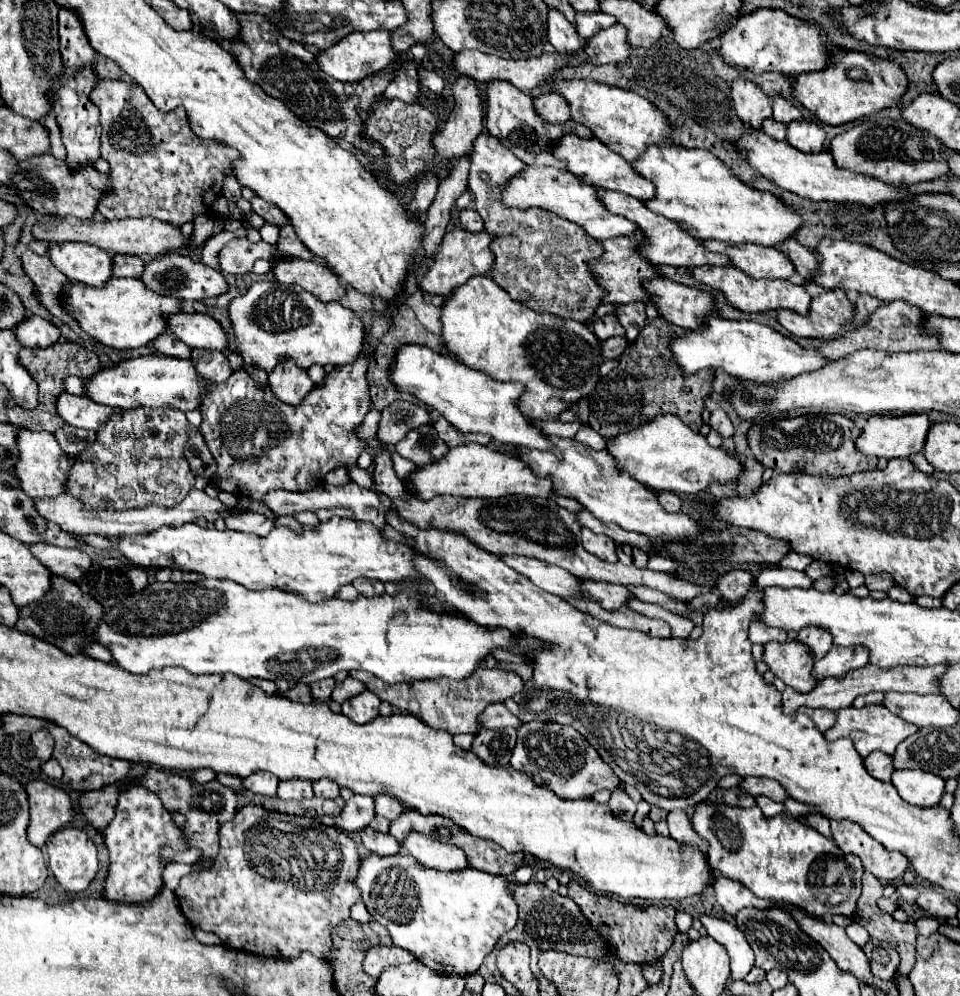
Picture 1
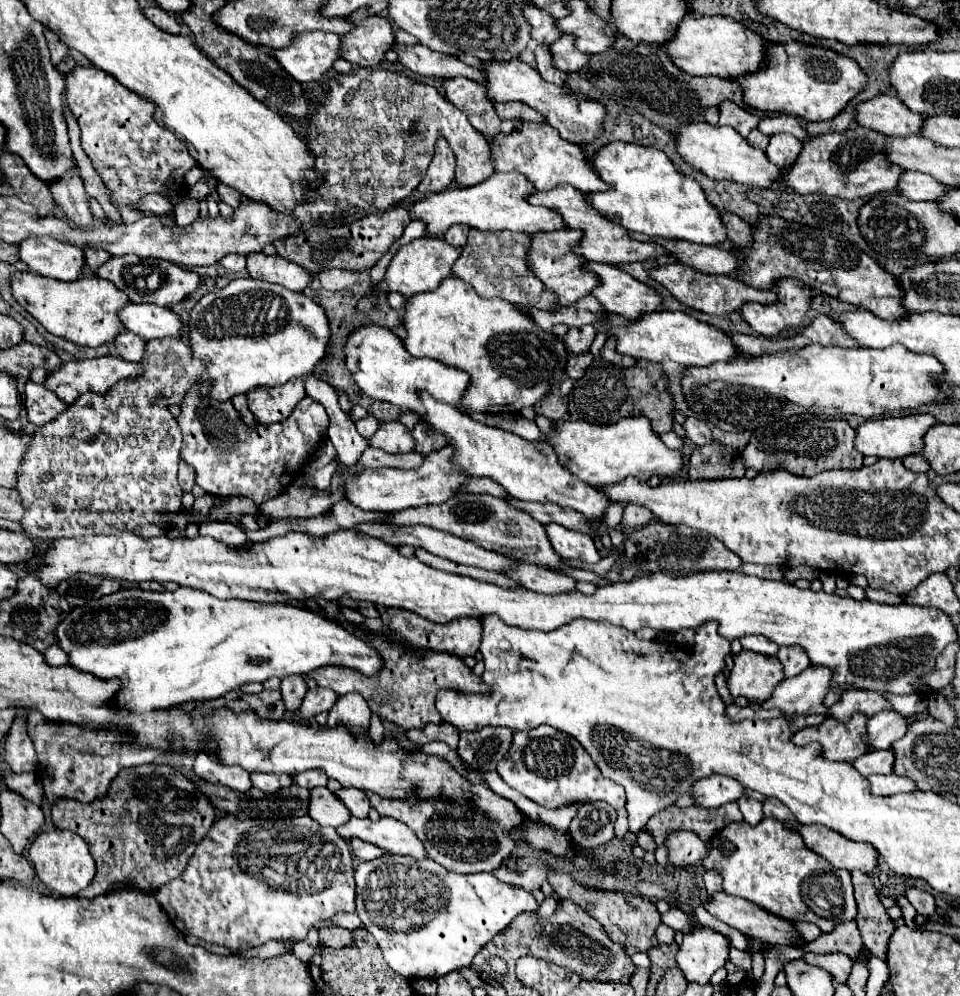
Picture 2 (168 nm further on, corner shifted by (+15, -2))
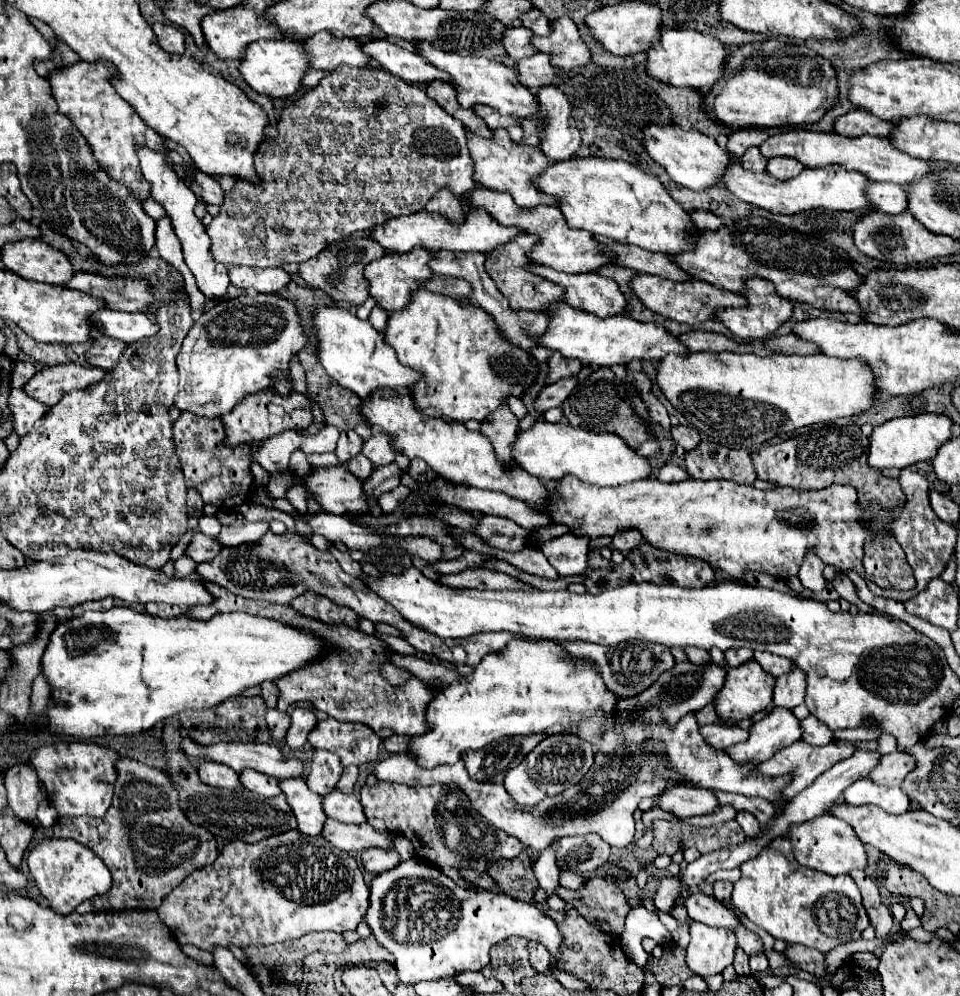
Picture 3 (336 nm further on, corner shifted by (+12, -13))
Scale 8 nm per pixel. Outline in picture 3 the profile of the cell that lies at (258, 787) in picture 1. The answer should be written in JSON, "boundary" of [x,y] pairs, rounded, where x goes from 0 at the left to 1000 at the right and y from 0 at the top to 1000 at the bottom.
{"boundary":[[[211,764],[207,770],[207,780],[211,782],[211,786],[220,788],[220,790],[228,790],[228,792],[253,792],[253,786],[249,784],[249,776],[243,774],[236,768],[230,766],[222,766],[222,764]]]}

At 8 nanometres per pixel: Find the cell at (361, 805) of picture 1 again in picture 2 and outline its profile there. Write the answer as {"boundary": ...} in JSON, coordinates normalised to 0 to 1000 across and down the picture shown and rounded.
{"boundary":[[[325,791],[321,803],[321,819],[333,829],[352,831],[354,827],[363,825],[365,815],[342,791]]]}

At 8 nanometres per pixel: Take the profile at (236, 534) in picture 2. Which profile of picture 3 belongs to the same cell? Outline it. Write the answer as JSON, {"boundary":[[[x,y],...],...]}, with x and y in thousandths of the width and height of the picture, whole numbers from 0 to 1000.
{"boundary":[[[205,535],[193,555],[197,555],[203,561],[203,565],[214,565],[214,563],[220,563],[230,551],[232,551],[232,547],[224,539]]]}

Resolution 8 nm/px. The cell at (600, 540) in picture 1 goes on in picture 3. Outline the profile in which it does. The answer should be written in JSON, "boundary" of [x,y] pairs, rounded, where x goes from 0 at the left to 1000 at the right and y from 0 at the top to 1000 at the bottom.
{"boundary":[[[589,535],[582,539],[576,539],[561,547],[566,557],[572,561],[572,565],[582,573],[582,577],[605,577],[611,571],[611,557],[614,557],[614,541]]]}

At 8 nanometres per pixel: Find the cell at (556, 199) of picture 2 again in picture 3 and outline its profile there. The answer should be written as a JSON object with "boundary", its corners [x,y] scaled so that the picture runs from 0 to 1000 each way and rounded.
{"boundary":[[[501,188],[491,192],[489,200],[491,200],[491,208],[505,208],[522,226],[539,226],[549,234],[559,234],[564,242],[551,252],[551,258],[561,266],[570,266],[586,274],[616,274],[616,272],[624,272],[626,268],[639,262],[639,258],[628,252],[626,244],[614,232],[593,230],[586,212],[578,206],[559,206],[555,210],[549,210],[536,206],[532,196],[524,196],[522,192],[511,192]]]}

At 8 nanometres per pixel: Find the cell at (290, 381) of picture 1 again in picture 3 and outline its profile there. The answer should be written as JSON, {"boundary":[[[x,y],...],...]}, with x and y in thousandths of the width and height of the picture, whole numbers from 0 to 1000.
{"boundary":[[[274,393],[274,397],[261,397],[261,401],[253,401],[249,409],[243,409],[241,415],[232,419],[232,425],[236,429],[236,439],[241,445],[261,445],[280,441],[284,437],[291,437],[299,431],[314,433],[316,429],[324,427],[324,409],[322,403],[314,395],[303,395],[299,399],[293,399],[289,393]]]}

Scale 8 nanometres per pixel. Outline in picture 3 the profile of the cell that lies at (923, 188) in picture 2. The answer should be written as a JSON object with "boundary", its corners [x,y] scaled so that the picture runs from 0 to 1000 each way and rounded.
{"boundary":[[[907,184],[907,204],[928,216],[945,212],[947,192],[934,184]]]}

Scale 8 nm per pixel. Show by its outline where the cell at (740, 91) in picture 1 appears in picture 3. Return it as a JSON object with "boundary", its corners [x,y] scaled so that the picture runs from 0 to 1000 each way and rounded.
{"boundary":[[[768,130],[759,136],[757,150],[761,152],[761,156],[772,160],[778,148],[782,148],[782,146],[791,148],[799,138],[801,138],[801,134],[797,130]]]}

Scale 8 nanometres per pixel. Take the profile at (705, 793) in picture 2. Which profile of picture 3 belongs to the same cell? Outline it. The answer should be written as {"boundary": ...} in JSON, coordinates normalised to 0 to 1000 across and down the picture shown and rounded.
{"boundary":[[[703,788],[703,790],[693,792],[684,800],[684,808],[691,814],[705,818],[707,822],[716,822],[716,820],[728,820],[728,818],[743,816],[749,810],[749,802],[739,792]]]}

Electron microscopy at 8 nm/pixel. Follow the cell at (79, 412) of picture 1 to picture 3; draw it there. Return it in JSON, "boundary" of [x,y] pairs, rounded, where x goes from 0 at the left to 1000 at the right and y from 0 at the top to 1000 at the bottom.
{"boundary":[[[11,391],[9,411],[14,415],[16,435],[20,435],[20,437],[28,437],[32,433],[34,425],[41,423],[51,413],[49,407],[45,407],[39,401],[30,399],[24,391]]]}

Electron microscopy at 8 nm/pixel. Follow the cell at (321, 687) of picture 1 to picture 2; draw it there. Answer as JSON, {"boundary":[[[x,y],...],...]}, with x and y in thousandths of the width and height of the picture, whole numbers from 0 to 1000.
{"boundary":[[[298,679],[294,683],[292,695],[294,695],[294,703],[296,703],[298,713],[306,715],[313,709],[313,705],[317,703],[317,697],[321,695],[321,691],[319,691],[319,685],[315,679]]]}

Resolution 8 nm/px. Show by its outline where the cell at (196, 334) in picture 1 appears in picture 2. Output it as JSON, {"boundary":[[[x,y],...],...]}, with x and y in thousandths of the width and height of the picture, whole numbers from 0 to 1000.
{"boundary":[[[131,305],[123,313],[125,323],[133,333],[150,337],[152,341],[158,339],[173,339],[173,337],[188,337],[190,321],[175,309],[167,309],[163,305]]]}

